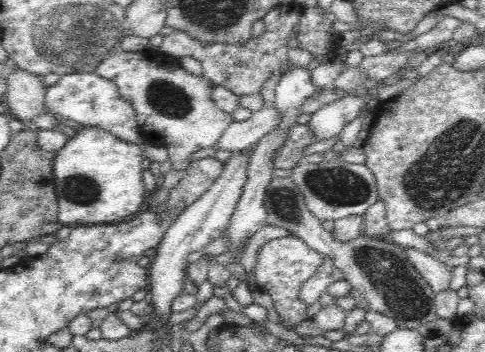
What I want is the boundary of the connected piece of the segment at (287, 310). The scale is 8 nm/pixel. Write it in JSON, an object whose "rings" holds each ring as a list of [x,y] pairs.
{"rings":[[[295,236],[271,240],[259,250],[257,262],[252,270],[255,283],[257,289],[271,295],[273,305],[283,322],[282,326],[294,329],[296,325],[307,320],[306,307],[300,300],[301,287],[316,275],[323,261],[323,256]]]}

